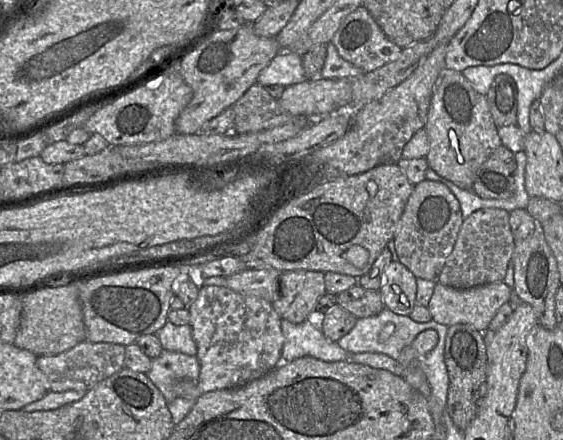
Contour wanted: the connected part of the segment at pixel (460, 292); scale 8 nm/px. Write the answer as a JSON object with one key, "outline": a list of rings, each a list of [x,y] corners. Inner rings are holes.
{"outline":[[[503,281],[469,289],[455,289],[437,282],[427,308],[432,319],[442,325],[449,327],[455,324],[465,324],[483,333],[488,330],[499,308],[509,302],[511,294],[512,289]]]}

